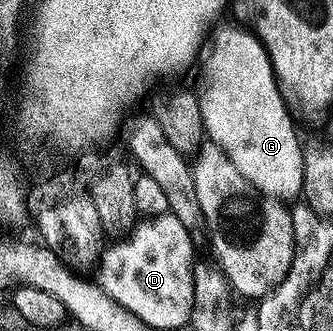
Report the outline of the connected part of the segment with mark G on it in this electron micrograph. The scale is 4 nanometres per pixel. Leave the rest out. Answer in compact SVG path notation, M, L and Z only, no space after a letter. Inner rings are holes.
M224 27L215 32L207 48L208 60L204 63L204 80L198 88L202 121L205 136L216 143L234 161L234 169L254 185L266 197L287 201L301 194L304 189L304 152L300 139L296 136L296 127L292 124L293 112L280 96L280 86L276 84L276 75L272 72L272 63L264 44L256 38L251 30L243 31L240 27Z

